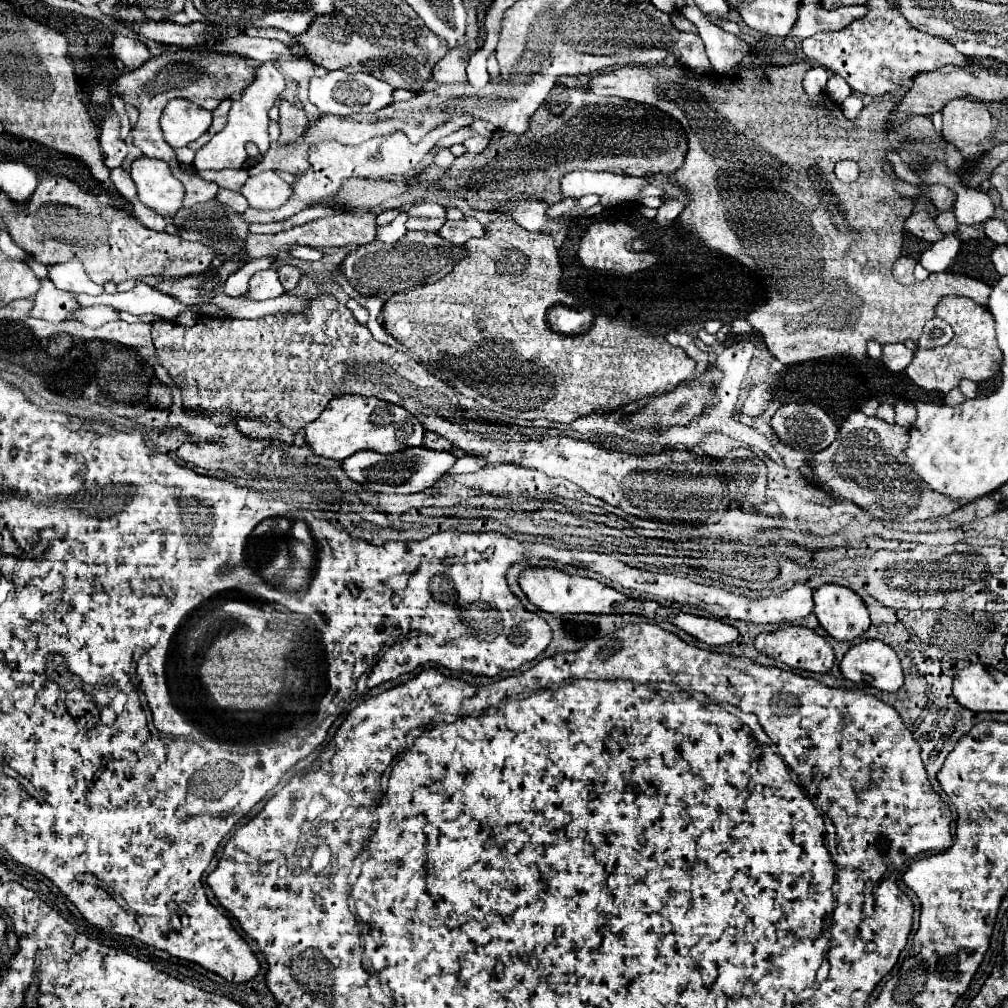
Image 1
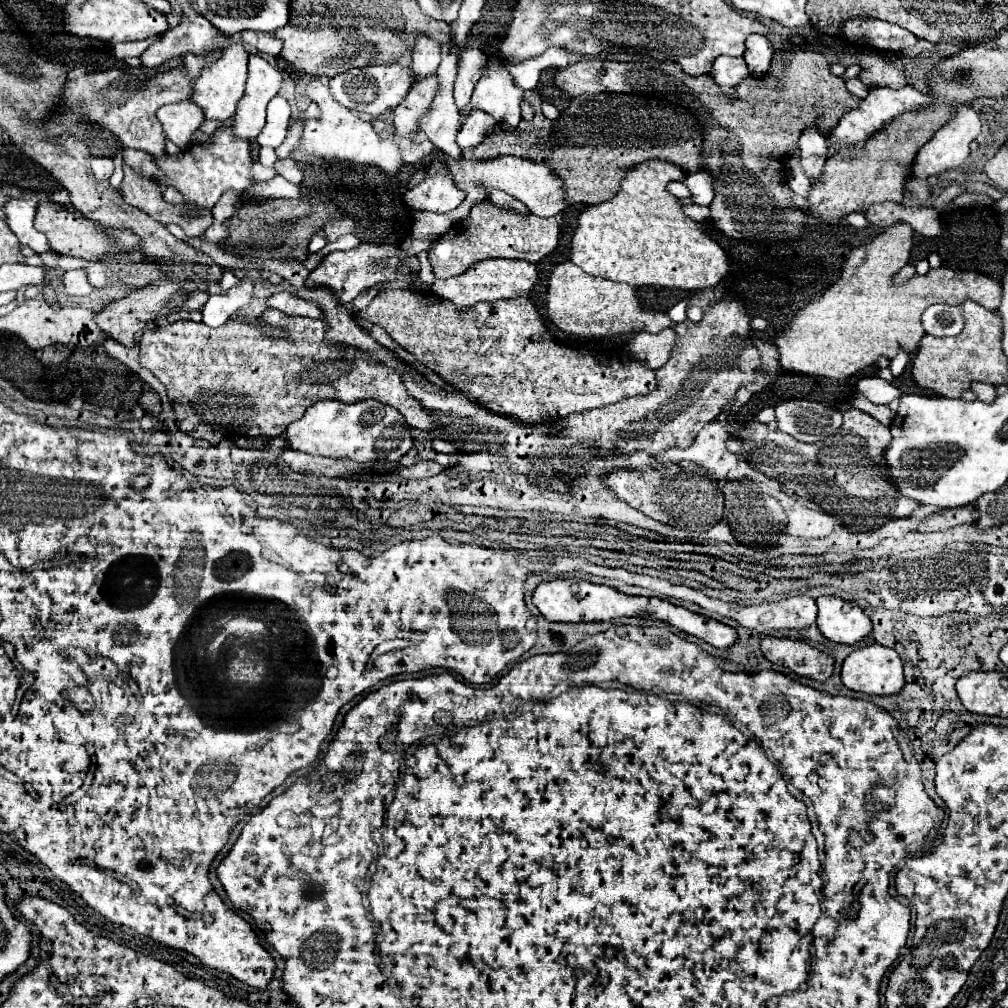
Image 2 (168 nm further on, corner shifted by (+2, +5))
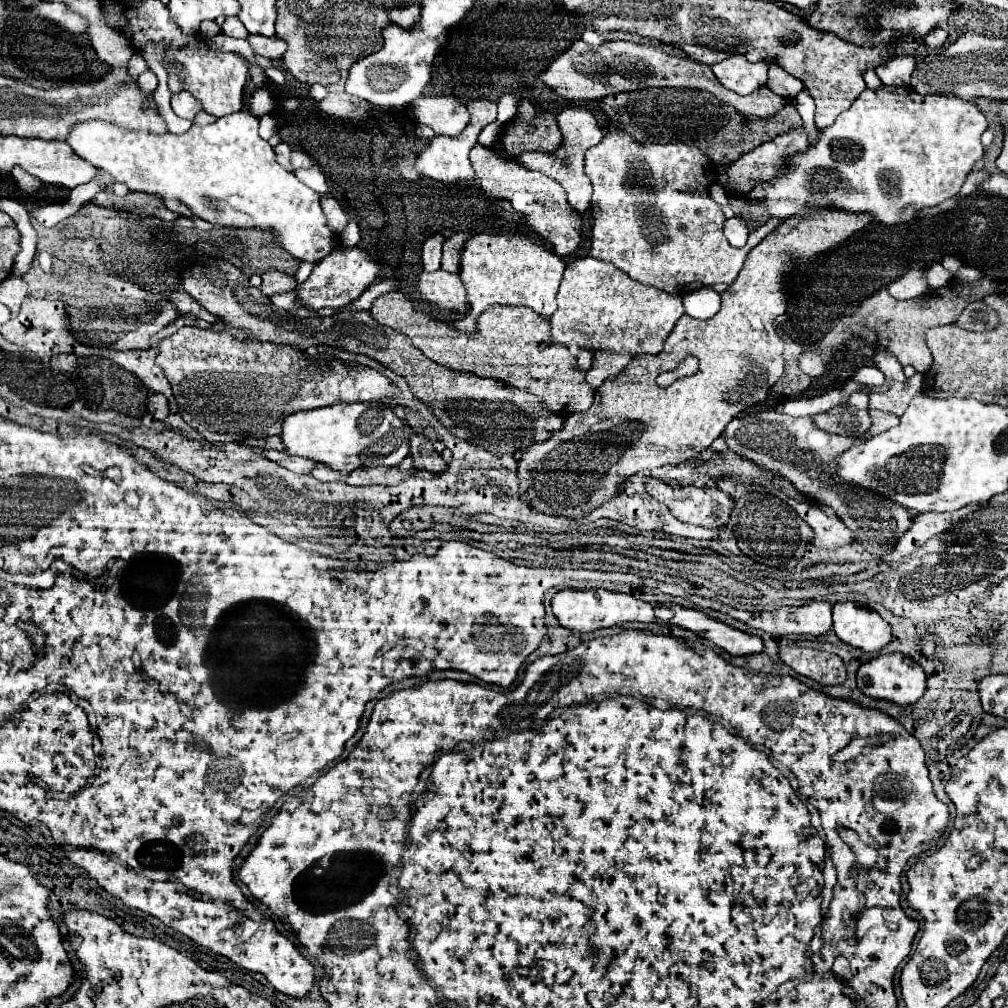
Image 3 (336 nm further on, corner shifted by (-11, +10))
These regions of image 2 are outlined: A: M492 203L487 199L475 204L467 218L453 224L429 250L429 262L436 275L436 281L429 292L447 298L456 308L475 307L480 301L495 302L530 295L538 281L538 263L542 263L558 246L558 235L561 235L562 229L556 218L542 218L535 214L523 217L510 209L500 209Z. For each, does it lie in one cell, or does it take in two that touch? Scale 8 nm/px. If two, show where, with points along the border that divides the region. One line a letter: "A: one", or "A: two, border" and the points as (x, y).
A: two, border (536, 265), (525, 259), (492, 257), (474, 263), (460, 275), (436, 279)

